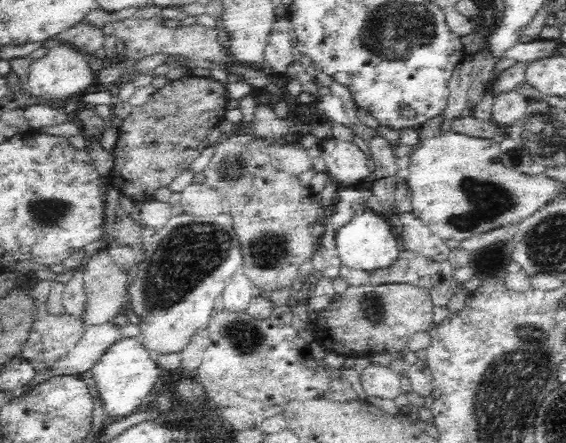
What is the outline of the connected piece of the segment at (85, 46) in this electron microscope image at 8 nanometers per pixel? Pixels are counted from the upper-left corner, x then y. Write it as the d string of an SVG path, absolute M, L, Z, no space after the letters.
M83 19L78 24L74 24L72 28L57 34L55 40L70 43L81 53L94 55L103 47L105 36L100 26L94 26Z

